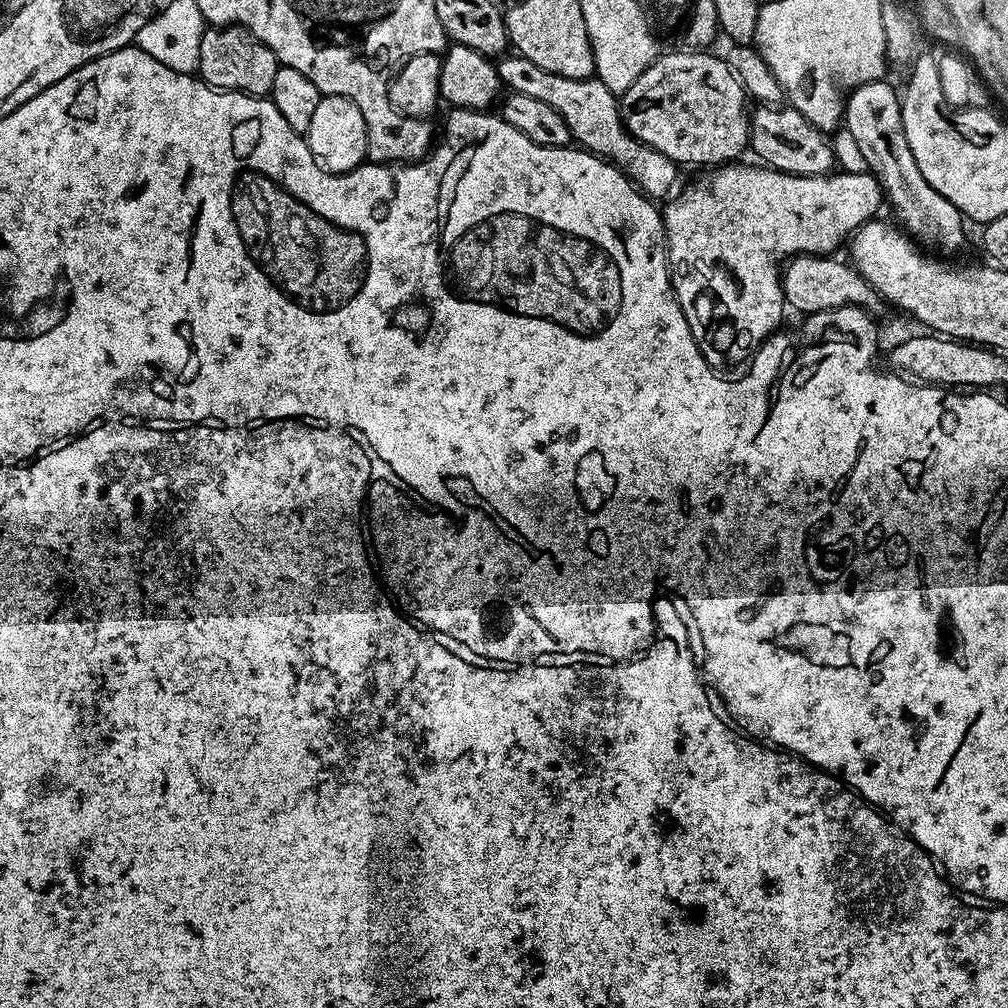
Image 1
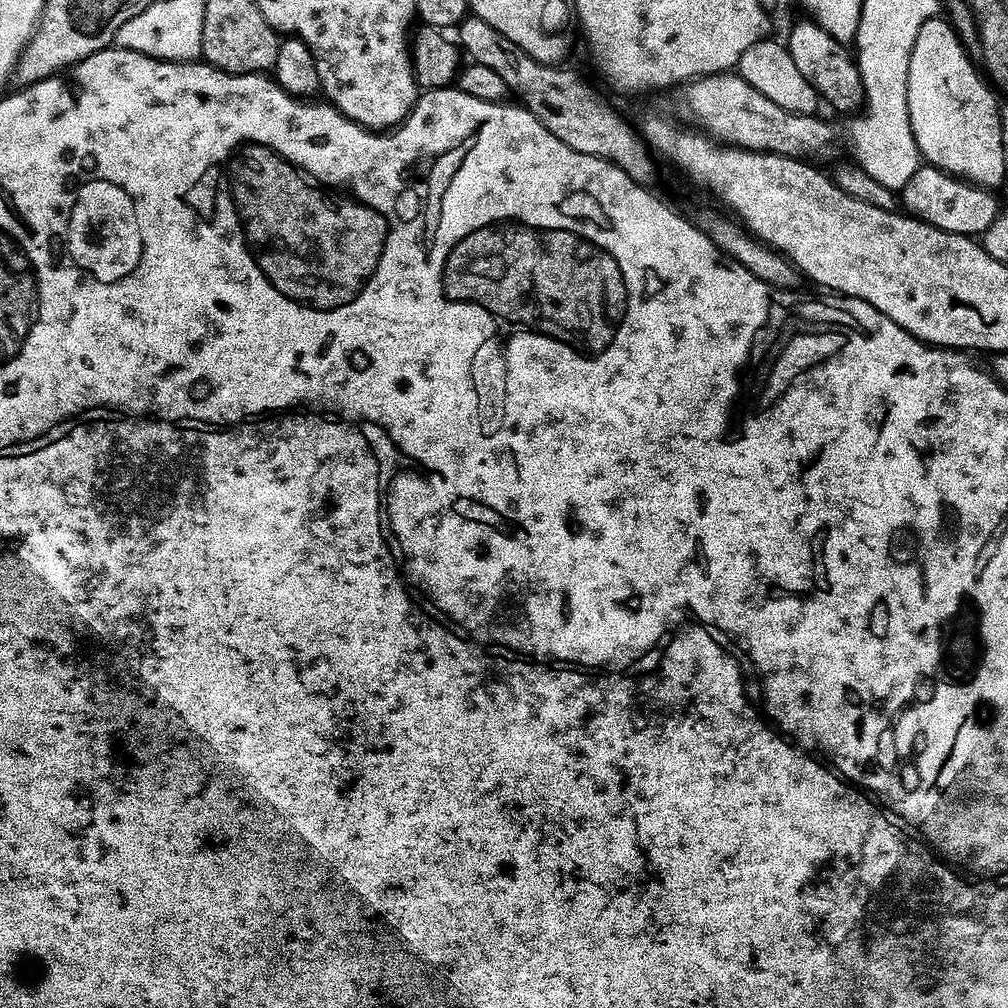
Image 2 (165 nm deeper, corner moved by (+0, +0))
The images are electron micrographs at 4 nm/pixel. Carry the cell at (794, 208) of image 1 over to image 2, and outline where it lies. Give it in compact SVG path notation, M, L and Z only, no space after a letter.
M922 166L917 170L898 193L905 213L933 224L938 230L973 238L985 232L1002 210L1002 204L996 201L996 195L995 191L981 188L979 184L969 184L967 180L931 166Z

